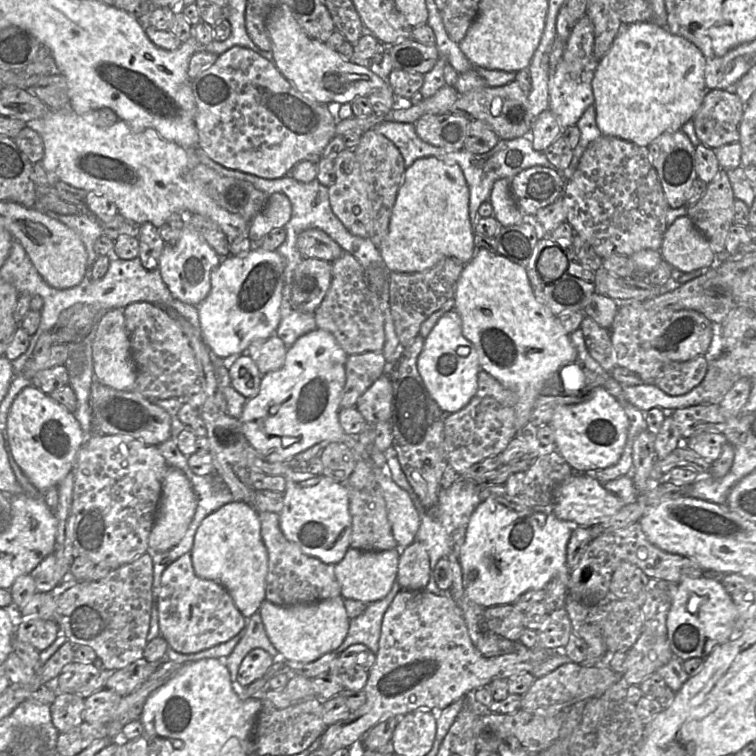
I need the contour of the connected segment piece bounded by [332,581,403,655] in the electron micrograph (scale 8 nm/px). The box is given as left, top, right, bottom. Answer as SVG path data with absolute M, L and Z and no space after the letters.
M395 581L385 597L367 604L365 611L360 616L350 619L346 638L332 653L338 655L351 645L364 644L376 654L379 649L384 614L394 597L402 590L399 583Z

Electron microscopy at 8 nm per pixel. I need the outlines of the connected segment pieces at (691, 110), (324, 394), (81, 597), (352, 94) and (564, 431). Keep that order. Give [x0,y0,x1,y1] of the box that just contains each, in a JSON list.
[[592,22,708,147],[239,328,358,461],[55,553,153,671],[265,5,389,104],[547,387,629,474]]

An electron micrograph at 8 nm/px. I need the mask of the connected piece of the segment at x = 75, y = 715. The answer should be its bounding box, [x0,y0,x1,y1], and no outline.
[50,693,84,733]

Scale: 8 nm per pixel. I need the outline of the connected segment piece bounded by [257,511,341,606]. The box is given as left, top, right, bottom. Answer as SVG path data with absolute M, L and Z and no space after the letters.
M257 511L261 522L261 535L268 551L268 573L265 599L280 605L309 604L341 596L334 566L306 555L289 541L280 528L279 513Z

